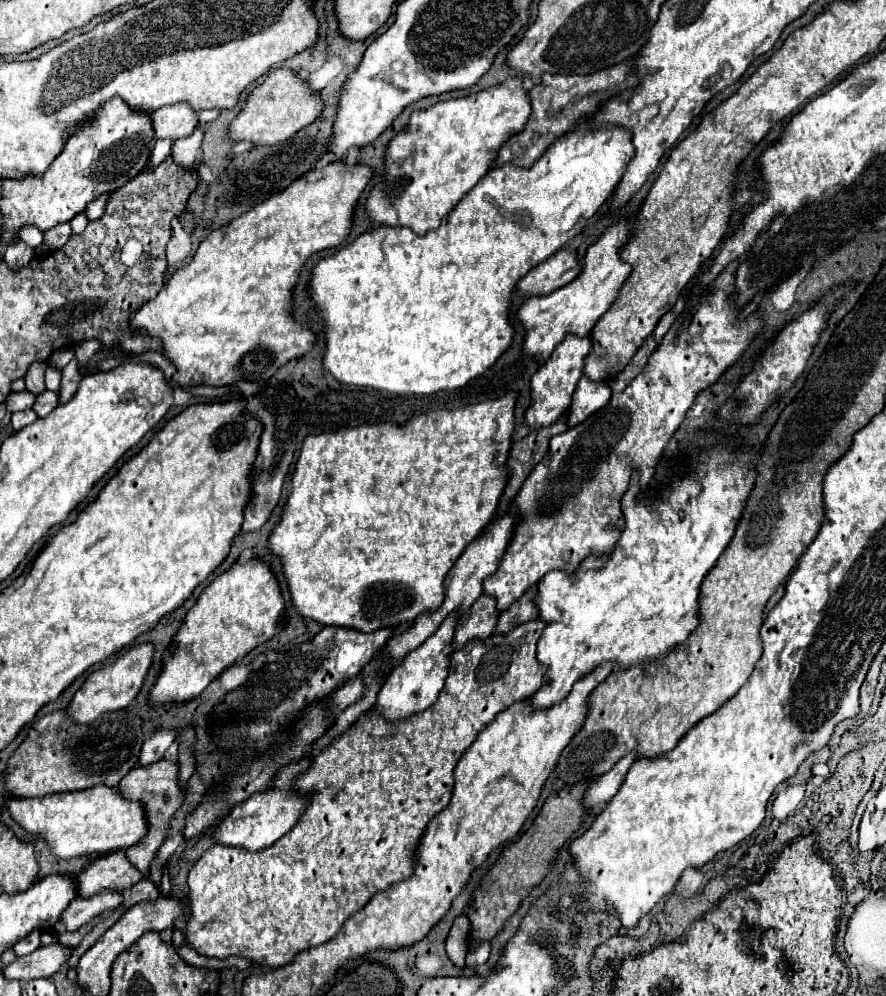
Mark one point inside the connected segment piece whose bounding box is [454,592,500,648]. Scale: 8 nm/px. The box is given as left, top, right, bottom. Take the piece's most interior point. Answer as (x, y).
(479, 622)

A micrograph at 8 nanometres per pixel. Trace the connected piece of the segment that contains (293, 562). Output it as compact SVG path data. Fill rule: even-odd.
M508 392L496 400L488 400L482 404L470 404L456 410L436 410L408 418L404 424L384 422L384 424L368 424L356 426L338 432L322 432L316 436L308 436L302 444L300 458L296 462L296 472L290 488L288 502L282 510L282 518L270 536L270 550L280 556L284 574L292 592L292 602L298 614L306 620L316 620L324 626L342 626L356 628L358 632L374 632L380 628L396 628L400 624L410 624L422 612L434 612L444 602L444 578L452 564L458 560L460 552L488 526L488 522L496 514L498 500L508 482L508 454L514 432L514 408L516 408L518 392Z

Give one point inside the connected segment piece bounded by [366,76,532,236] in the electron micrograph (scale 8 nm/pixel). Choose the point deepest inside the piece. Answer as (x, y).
(448, 147)

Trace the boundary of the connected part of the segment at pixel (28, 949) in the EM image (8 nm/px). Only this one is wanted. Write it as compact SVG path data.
M32 932L30 936L26 936L14 946L14 952L16 956L26 956L26 954L32 954L38 946L40 946L40 932Z

